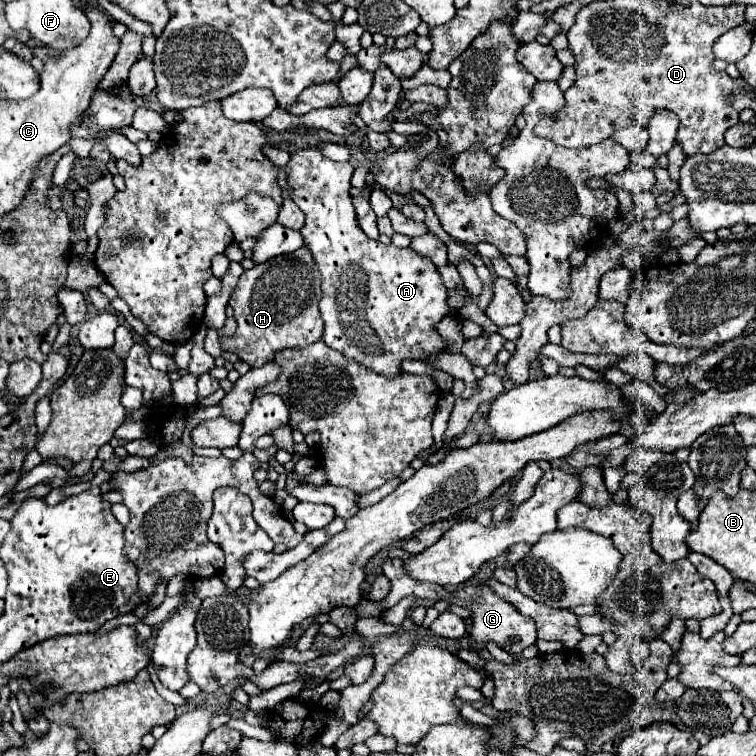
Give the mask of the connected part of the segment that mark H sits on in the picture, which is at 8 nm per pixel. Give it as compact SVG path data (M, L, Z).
M302 245L294 253L286 253L280 257L274 257L272 261L254 265L250 271L244 271L240 275L240 281L228 301L228 305L234 309L234 319L236 319L238 327L232 337L224 337L220 341L222 351L230 351L230 353L238 355L250 367L262 367L268 361L272 361L272 353L276 353L280 349L308 347L308 345L320 341L322 329L324 329L320 309L318 309L320 299L322 299L322 275L306 245Z

